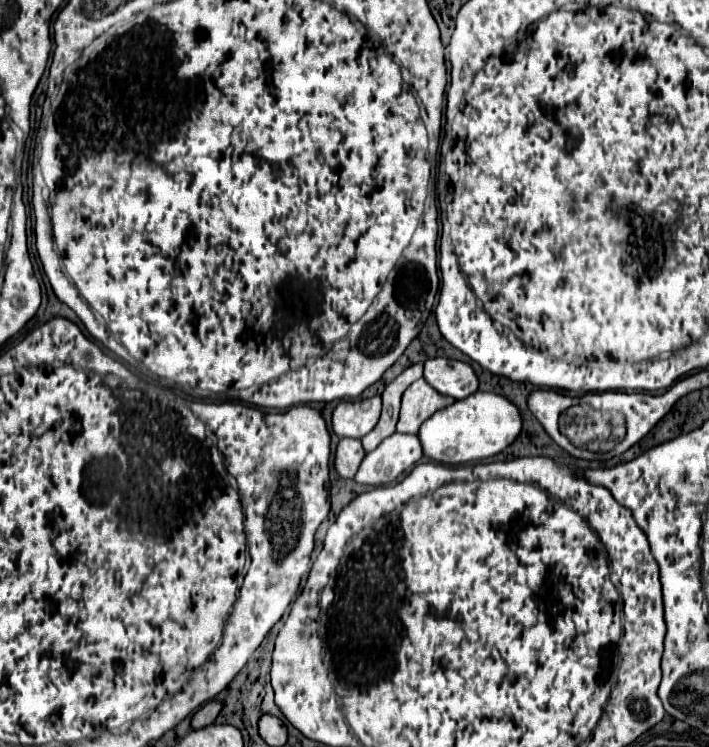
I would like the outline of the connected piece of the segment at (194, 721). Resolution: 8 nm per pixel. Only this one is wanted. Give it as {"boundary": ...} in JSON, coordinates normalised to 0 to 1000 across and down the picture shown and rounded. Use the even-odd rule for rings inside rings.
{"boundary":[[[295,938],[292,944],[286,944],[272,960],[269,960],[269,976],[278,979],[278,976],[286,976],[292,971],[298,971],[303,965],[303,960],[309,957],[309,949],[312,949],[312,941],[309,938]]]}

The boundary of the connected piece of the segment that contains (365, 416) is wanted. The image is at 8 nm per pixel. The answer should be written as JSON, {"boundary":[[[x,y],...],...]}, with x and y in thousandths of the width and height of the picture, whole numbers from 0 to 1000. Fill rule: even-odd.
{"boundary":[[[529,529],[523,534],[481,537],[467,556],[470,580],[475,585],[509,588],[532,569],[535,553],[537,553],[537,531],[535,529]]]}

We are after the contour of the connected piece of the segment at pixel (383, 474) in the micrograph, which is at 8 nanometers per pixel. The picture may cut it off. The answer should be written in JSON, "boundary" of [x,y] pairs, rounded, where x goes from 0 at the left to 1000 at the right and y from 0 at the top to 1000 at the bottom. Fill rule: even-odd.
{"boundary":[[[554,580],[532,601],[515,609],[498,641],[509,649],[549,649],[580,628],[594,612],[597,604],[588,582]]]}

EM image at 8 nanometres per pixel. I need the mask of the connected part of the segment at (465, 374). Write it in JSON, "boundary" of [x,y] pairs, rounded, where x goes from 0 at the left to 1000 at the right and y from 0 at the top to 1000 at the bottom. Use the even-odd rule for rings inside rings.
{"boundary":[[[605,481],[599,483],[597,507],[611,515],[619,526],[633,529],[639,534],[656,534],[673,523],[673,502],[664,489],[639,483],[639,481]]]}

